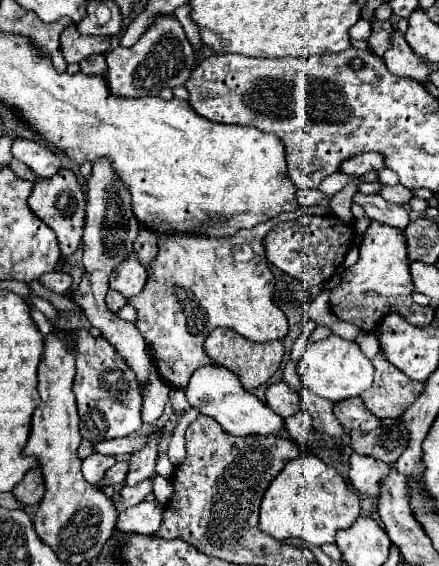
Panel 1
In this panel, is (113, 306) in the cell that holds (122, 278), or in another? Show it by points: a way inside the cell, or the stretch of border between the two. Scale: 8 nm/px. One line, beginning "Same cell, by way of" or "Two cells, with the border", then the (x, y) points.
Two cells, with the border (109, 289), (122, 293), (123, 297), (125, 297), (125, 299), (127, 299), (129, 303)

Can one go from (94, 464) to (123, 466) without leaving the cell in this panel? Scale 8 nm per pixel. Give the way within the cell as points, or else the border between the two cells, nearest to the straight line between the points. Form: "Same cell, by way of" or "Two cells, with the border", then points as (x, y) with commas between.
Two cells, with the border (97, 487), (100, 483), (100, 480), (102, 480), (102, 478), (105, 476), (107, 469), (110, 469), (113, 465), (115, 465), (118, 459)

